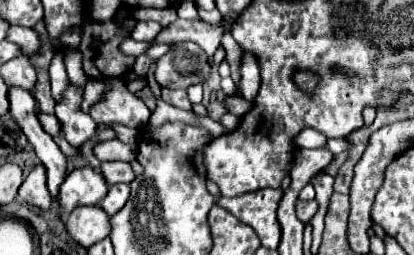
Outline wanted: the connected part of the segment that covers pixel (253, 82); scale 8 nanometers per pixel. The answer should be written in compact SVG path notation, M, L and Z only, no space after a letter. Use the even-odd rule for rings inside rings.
M245 53L243 67L241 67L241 93L249 103L253 103L259 87L261 87L261 75L259 75L257 61L255 57L249 57L249 53Z

